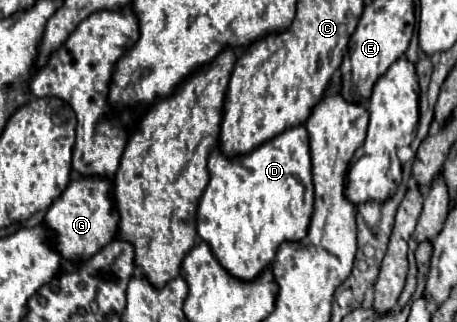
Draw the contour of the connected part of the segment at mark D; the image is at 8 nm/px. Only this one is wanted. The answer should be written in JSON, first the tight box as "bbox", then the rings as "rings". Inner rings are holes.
{"bbox":[198,125,314,281],"rings":[[[304,125],[292,127],[282,135],[266,141],[248,155],[236,155],[228,159],[218,149],[208,159],[210,181],[204,189],[198,205],[198,237],[208,243],[218,263],[240,281],[254,281],[264,273],[276,257],[276,251],[286,241],[300,241],[308,233],[310,217],[314,211],[314,185],[312,185],[312,161],[308,147],[308,131]]]}

